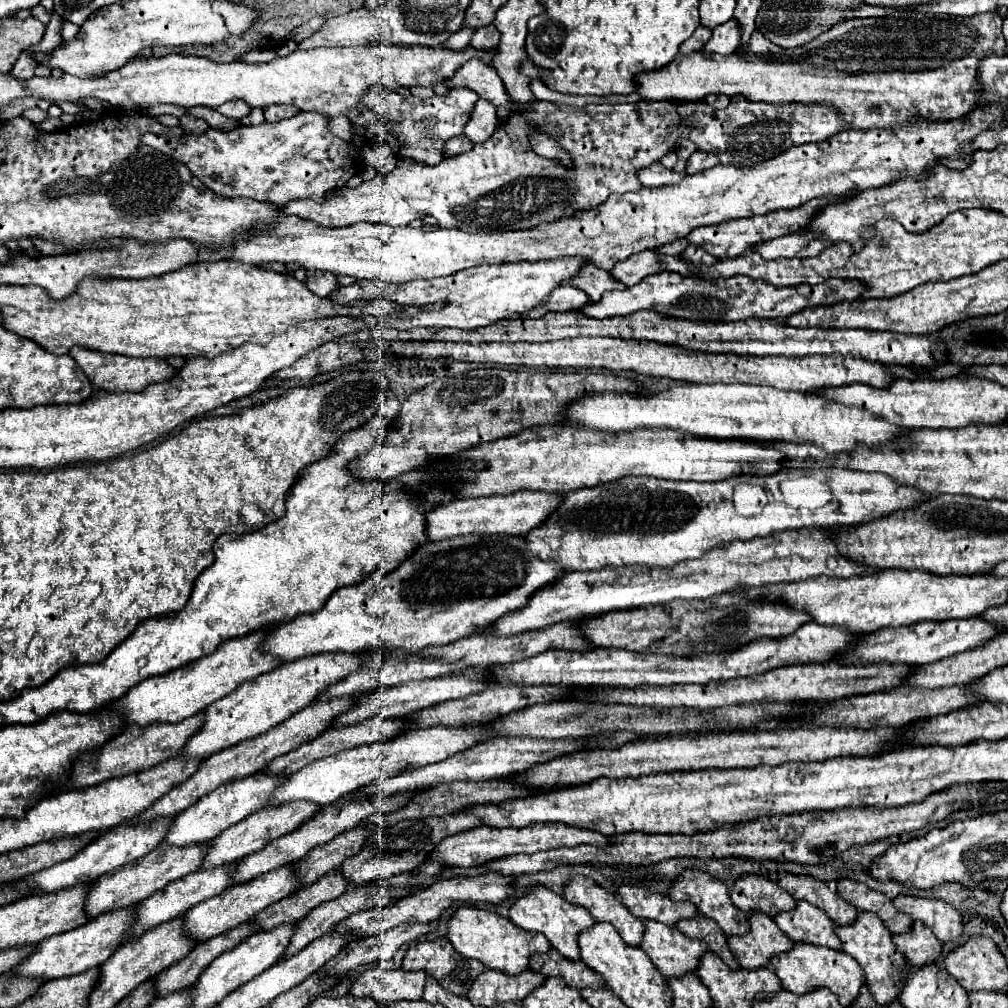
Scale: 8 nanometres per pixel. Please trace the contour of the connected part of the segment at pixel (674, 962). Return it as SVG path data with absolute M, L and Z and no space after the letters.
M654 920L646 922L646 932L640 948L666 978L694 974L700 966L700 958L708 950L704 940L688 938L678 932L678 928L670 928Z

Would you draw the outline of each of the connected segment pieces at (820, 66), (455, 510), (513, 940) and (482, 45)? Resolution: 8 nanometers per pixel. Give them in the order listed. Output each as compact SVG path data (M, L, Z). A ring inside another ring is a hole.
M892 12L886 18L866 18L838 22L822 36L806 46L784 50L754 32L746 56L704 56L694 52L672 60L658 72L642 72L638 76L638 92L644 100L704 100L708 94L742 94L752 102L768 104L824 104L834 108L850 128L890 128L910 120L956 120L962 118L976 104L980 84L976 78L978 62L984 54L1004 54L1002 18L996 12L976 14L972 18L918 14L918 12Z
M518 492L508 496L488 496L488 498L466 498L466 500L452 500L446 506L438 506L428 512L428 538L442 540L450 536L464 536L464 534L516 534L526 536L526 532L538 528L538 524L546 522L546 516L558 508L558 494L546 492Z
M464 906L456 910L452 920L448 922L448 940L462 956L476 958L486 968L508 972L508 974L518 974L528 970L528 962L532 954L548 952L552 948L546 936L516 928L508 918L502 918L490 910L482 910L474 906Z
M490 24L490 26L478 28L478 30L474 32L474 36L470 38L468 46L478 48L478 50L494 50L494 48L498 46L498 40L500 40L500 34L496 32L494 24Z

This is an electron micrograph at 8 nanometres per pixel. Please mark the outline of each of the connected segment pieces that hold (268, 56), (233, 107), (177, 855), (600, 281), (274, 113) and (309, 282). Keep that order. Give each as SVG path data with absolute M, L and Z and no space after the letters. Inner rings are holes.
M252 50L252 52L246 52L244 56L240 56L240 62L256 64L256 62L270 62L274 58L276 58L274 50Z
M232 100L232 102L226 102L226 104L218 106L218 112L222 112L222 114L228 116L228 118L240 120L240 118L248 116L248 114L252 112L252 108L250 108L244 100Z
M160 844L156 850L152 850L150 854L124 864L122 868L116 870L116 874L106 874L100 876L98 882L92 884L90 894L86 898L86 912L90 914L90 918L116 910L116 908L126 908L132 904L138 904L142 900L146 900L148 896L152 896L154 892L162 890L166 884L184 878L190 872L196 872L202 868L202 856L206 856L206 844L190 844L186 848L174 848L170 844Z
M586 264L578 270L578 274L574 278L564 280L562 284L570 284L574 288L580 288L582 292L586 292L590 296L592 302L596 302L604 294L604 272L600 268L596 268L594 264Z
M266 106L264 108L264 116L266 116L266 122L278 122L282 118L290 118L294 116L298 110L294 106Z
M306 270L306 274L308 274L308 278L304 282L306 288L320 298L326 298L338 286L336 276L330 274L330 272L310 272L310 270Z

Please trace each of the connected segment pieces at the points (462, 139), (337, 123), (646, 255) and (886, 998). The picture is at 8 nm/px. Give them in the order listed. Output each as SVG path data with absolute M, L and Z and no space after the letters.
M454 136L454 140L446 140L446 148L444 148L444 156L446 158L454 158L462 152L468 152L474 144L470 144L470 140L466 140L466 136Z
M339 115L332 117L328 121L329 130L340 139L350 142L353 137L353 126L349 119L345 116Z
M646 250L646 252L640 252L640 254L634 254L630 256L630 260L624 260L622 264L616 264L610 274L622 282L624 286L634 286L638 284L638 280L654 274L654 272L660 272L660 262L658 262L658 254L654 250Z
M862 912L862 914L858 914L854 924L836 926L836 936L842 942L842 950L846 954L850 954L854 960L858 960L858 964L864 968L866 984L868 984L868 990L872 992L874 1000L882 1006L890 1004L890 1000L898 1000L898 988L902 986L902 980L906 980L908 962L902 956L902 952L898 952L896 944L892 942L892 934L882 924L882 920L872 912Z

